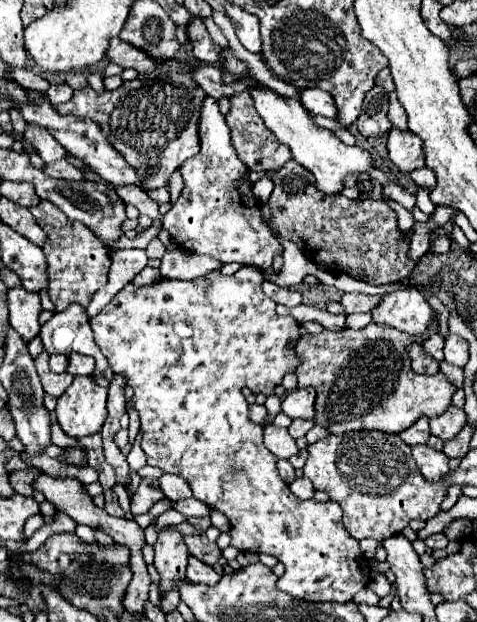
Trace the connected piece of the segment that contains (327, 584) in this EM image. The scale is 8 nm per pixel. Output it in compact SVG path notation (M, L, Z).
M240 267L232 277L224 277L220 275L220 271L212 271L210 275L192 279L192 281L178 281L178 279L162 279L156 281L154 285L144 285L144 287L134 287L134 285L126 285L124 289L120 289L114 299L96 315L90 319L92 331L94 331L94 339L96 345L100 347L102 355L108 359L110 367L114 373L122 373L128 379L128 385L134 389L134 395L128 399L128 407L138 411L140 415L140 431L142 431L142 439L140 439L140 447L144 449L146 457L148 457L148 465L162 469L164 473L176 473L182 479L188 481L188 485L194 491L194 497L202 503L206 503L208 507L222 511L228 519L230 519L230 535L232 535L232 545L240 551L250 551L250 553L268 553L274 555L278 561L284 563L286 571L284 575L278 578L276 587L296 599L302 601L332 601L332 603L348 603L352 601L352 597L366 587L366 583L370 581L370 565L364 559L364 555L360 553L358 541L352 539L352 535L348 535L348 531L342 525L342 509L338 503L334 501L324 501L318 503L314 499L310 501L302 501L298 499L290 487L280 479L278 469L276 469L276 457L264 447L262 441L262 425L256 425L250 421L248 417L248 403L246 397L242 395L242 389L248 387L252 393L264 393L266 397L274 393L274 387L278 387L284 379L286 373L294 373L296 367L300 365L300 357L296 355L294 347L298 343L300 335L300 323L292 317L292 315L278 315L274 309L274 301L270 297L264 295L262 291L262 283L264 283L264 275L260 273L258 267Z

